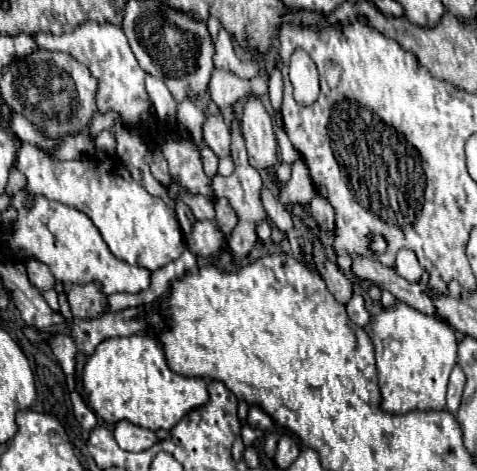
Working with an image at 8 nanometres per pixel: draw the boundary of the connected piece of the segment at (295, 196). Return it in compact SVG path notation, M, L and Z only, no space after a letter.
M302 159L292 165L292 177L278 191L278 201L290 211L294 205L306 205L314 197L314 183Z

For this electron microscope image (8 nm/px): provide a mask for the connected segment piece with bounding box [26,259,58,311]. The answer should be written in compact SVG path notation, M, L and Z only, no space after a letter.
M28 259L26 269L28 269L30 281L40 289L40 293L42 293L44 299L46 299L46 303L48 303L54 311L58 311L58 297L56 297L56 289L54 289L56 279L54 279L54 275L50 273L50 269L48 269L42 261L38 261L38 259Z

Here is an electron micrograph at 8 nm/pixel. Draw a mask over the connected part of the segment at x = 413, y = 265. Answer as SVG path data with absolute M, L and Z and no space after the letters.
M400 249L396 253L396 273L408 281L418 281L422 275L422 267L416 255L410 249Z

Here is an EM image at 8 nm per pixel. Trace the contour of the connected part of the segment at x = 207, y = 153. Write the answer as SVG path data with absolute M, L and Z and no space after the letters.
M200 143L200 154L203 162L203 168L208 177L214 177L218 172L218 157L213 151L206 145L206 143Z

